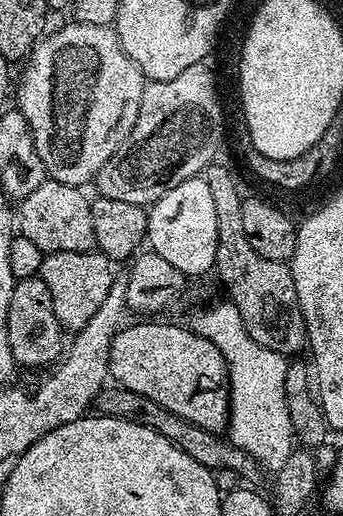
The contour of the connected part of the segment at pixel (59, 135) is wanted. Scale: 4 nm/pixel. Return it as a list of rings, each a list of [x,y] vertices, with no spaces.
[[[69,23],[55,36],[47,35],[34,45],[24,64],[22,81],[16,84],[16,108],[28,122],[36,154],[40,154],[40,162],[44,162],[47,177],[56,182],[86,186],[97,177],[98,171],[132,130],[148,81],[120,46],[113,27]]]

